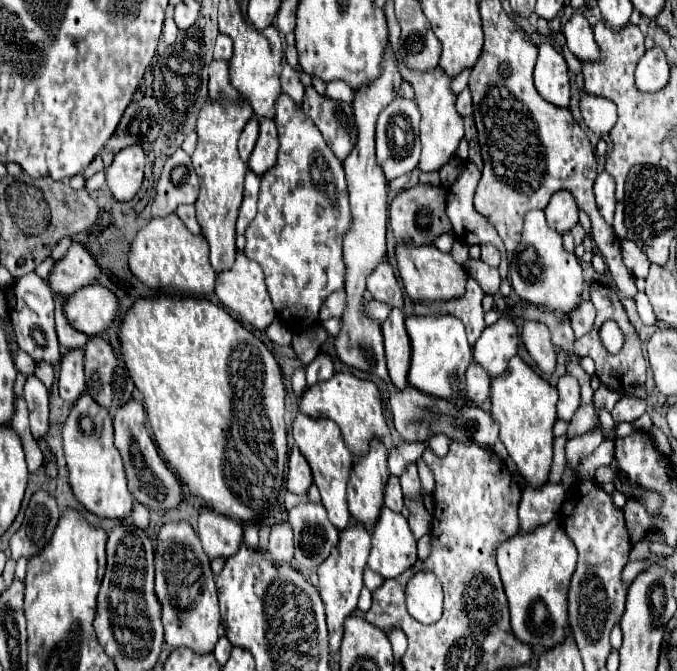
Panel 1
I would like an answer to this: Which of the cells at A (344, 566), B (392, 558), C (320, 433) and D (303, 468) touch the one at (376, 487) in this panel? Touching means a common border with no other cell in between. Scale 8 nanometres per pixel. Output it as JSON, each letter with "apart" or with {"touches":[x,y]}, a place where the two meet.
{"A":{"touches":[362,525]},"B":{"touches":[377,519]},"C":{"touches":[345,491]},"D":"apart"}

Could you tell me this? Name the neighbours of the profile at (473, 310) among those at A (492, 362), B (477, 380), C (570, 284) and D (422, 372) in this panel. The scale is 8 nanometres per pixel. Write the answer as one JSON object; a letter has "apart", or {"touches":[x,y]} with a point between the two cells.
{"A":{"touches":[478,337]},"B":"apart","C":"apart","D":{"touches":[451,315]}}

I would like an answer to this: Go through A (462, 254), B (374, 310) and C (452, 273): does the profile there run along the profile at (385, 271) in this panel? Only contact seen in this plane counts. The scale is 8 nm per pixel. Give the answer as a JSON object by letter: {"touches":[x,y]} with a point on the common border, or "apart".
{"A":"apart","B":{"touches":[383,302]},"C":{"touches":[401,285]}}

